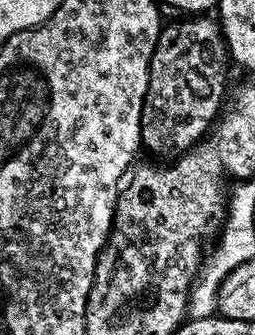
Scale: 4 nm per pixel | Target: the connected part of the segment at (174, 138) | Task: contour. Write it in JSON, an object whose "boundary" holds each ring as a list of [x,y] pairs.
{"boundary":[[[211,16],[180,18],[183,18],[180,22],[171,22],[168,26],[166,23],[159,31],[159,39],[149,64],[149,84],[145,88],[145,100],[141,108],[142,149],[167,159],[181,155],[203,141],[221,114],[218,94],[227,90],[229,55],[222,25]]]}

